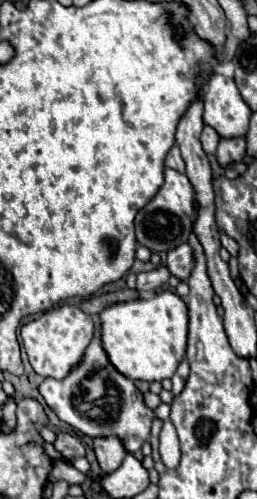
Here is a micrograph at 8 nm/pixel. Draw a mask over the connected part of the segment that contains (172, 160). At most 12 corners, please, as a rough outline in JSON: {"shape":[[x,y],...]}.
{"shape":[[177,145],[167,153],[165,165],[185,173],[185,161]]}

